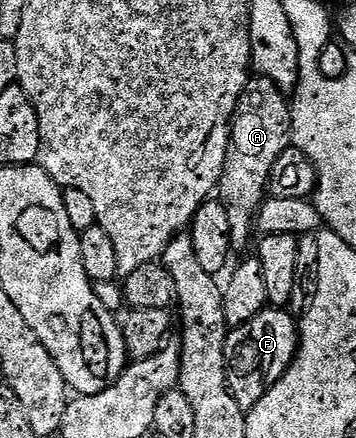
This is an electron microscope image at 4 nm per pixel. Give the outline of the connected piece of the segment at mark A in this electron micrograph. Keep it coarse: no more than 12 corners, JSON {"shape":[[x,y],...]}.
{"shape":[[265,79],[240,95],[216,190],[231,243],[255,232],[292,145],[290,105]]}

